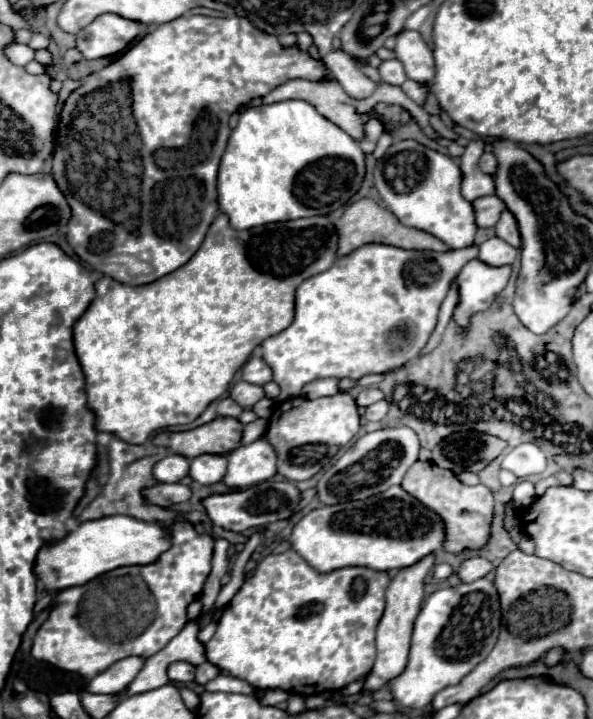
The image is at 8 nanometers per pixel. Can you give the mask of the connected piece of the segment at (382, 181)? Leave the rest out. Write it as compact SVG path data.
M396 141L390 145L390 149L384 153L382 159L378 159L374 167L374 185L386 203L386 207L396 215L400 223L406 227L422 229L434 237L438 237L442 243L446 243L450 249L464 249L474 245L476 225L472 223L472 203L468 203L460 195L460 167L448 157L438 151L432 151L416 141Z

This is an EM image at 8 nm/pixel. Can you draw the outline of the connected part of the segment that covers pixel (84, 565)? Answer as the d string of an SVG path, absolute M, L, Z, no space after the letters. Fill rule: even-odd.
M112 515L92 523L80 523L76 531L68 533L60 543L50 543L40 549L36 559L36 575L48 591L60 591L84 585L94 577L126 565L150 565L172 545L170 531L156 523L146 523L126 515Z

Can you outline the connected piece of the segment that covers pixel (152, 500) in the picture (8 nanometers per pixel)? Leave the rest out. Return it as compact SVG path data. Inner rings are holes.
M158 483L154 487L142 489L142 497L148 505L158 505L158 507L172 507L176 503L188 501L190 499L190 487L182 483Z

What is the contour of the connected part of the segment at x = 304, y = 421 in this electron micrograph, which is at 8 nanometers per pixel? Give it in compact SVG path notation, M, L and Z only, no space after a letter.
M340 391L332 397L294 397L278 403L272 409L266 437L276 447L278 473L288 481L306 481L314 477L338 453L340 447L350 443L358 431L360 415L356 399L350 393Z

